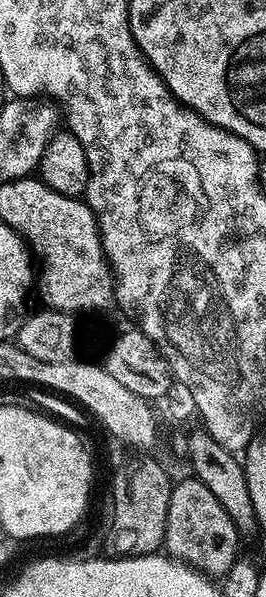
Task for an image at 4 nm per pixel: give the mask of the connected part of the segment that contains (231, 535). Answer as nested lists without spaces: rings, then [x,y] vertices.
[[[197,478],[189,479],[182,480],[179,484],[177,481],[170,489],[165,551],[174,559],[184,560],[199,570],[210,574],[224,574],[239,559],[240,533],[224,506],[220,506],[216,494],[212,494],[212,490],[208,490],[208,486],[204,486],[204,482]]]

